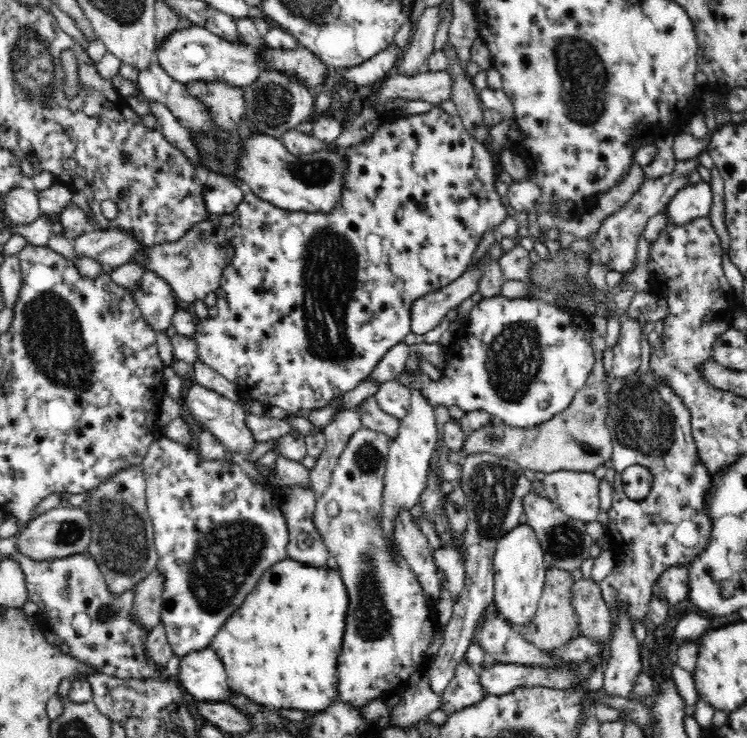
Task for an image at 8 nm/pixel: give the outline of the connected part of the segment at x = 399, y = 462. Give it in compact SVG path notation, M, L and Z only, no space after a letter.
M417 386L411 389L411 405L408 414L399 419L399 422L398 434L391 442L385 466L381 518L379 519L384 546L387 546L387 553L391 554L391 558L395 558L395 561L399 561L401 558L394 537L398 526L398 515L402 514L404 510L410 511L412 506L416 506L418 496L422 494L422 486L426 482L430 458L437 446L434 406Z

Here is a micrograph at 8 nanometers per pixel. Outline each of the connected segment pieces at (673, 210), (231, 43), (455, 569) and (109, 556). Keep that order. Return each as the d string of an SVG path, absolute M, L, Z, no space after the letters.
M700 181L695 185L690 184L678 190L664 210L668 226L676 225L684 228L694 219L708 217L712 197L710 184L705 181Z
M246 17L236 20L236 40L227 36L220 36L205 29L205 27L194 26L184 30L178 30L170 34L170 38L162 44L158 50L159 66L165 68L166 73L181 84L190 82L226 82L227 85L244 88L253 85L263 74L283 74L291 82L297 82L308 91L312 87L302 80L302 76L294 75L290 71L278 71L271 62L270 46L266 43L265 36L258 33L252 18Z
M457 548L432 550L432 557L437 568L448 577L448 591L452 595L454 604L465 588L465 562L461 556L461 551Z
M130 466L119 470L109 479L103 479L97 488L92 490L87 501L82 504L88 506L90 512L93 512L92 542L88 546L88 552L98 563L107 590L114 596L133 592L134 586L138 586L140 582L144 582L146 578L152 576L156 569L158 556L153 540L153 523L147 510L146 485L142 467Z

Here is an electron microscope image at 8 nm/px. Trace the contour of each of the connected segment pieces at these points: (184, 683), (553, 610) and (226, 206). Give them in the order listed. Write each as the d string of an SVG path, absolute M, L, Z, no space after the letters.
M211 647L181 658L176 679L194 702L229 702L238 693L230 688L226 669Z
M547 567L544 582L535 619L526 626L515 626L515 630L518 630L520 636L534 644L539 650L554 652L554 650L564 648L569 640L576 638L581 632L581 618L578 618L576 606L573 606L576 582L570 570L556 567Z
M215 170L204 173L205 186L202 188L202 197L206 210L212 214L231 214L242 202L245 187L231 182Z

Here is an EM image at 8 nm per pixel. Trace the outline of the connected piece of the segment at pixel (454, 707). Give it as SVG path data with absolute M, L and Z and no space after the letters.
M466 657L456 667L454 678L440 695L440 709L447 714L462 710L486 696L478 681L478 669L466 663Z

